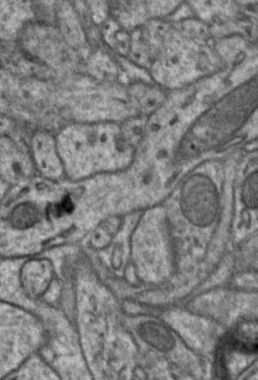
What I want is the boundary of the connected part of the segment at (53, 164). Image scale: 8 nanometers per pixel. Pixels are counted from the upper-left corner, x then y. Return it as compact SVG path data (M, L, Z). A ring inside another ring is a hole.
M34 130L30 156L39 175L50 180L60 180L65 177L63 163L56 151L54 133Z

